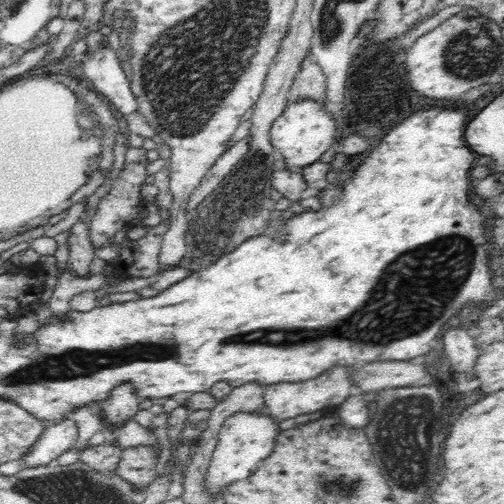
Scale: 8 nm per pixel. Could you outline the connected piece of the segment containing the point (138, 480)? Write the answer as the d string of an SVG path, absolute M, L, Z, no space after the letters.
M148 446L122 449L122 460L117 464L115 472L142 490L156 480L154 471L159 457L160 451Z

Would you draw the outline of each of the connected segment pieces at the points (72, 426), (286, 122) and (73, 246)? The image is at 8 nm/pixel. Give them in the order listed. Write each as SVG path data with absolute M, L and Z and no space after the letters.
M67 418L60 423L49 424L38 442L23 455L24 464L30 468L54 464L61 454L74 448L77 439L76 423Z
M315 100L289 102L284 112L274 120L270 129L271 142L281 150L283 156L279 164L287 170L297 172L300 168L319 161L322 154L336 141L334 137L336 128L332 115L319 102Z
M82 220L76 222L69 231L67 239L69 264L80 277L86 278L90 263L96 257L96 248L89 239L89 226Z

